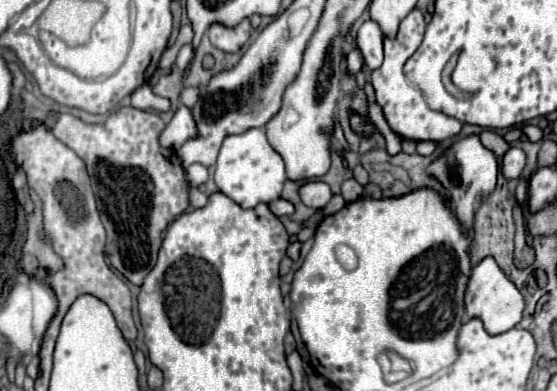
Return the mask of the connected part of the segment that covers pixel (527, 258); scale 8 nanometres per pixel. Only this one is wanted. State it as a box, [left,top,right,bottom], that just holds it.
[515,236,533,268]

